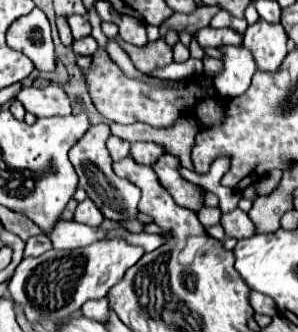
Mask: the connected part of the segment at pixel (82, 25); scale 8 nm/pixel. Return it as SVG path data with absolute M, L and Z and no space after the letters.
M69 16L69 26L71 26L71 32L73 32L75 40L91 34L91 24L89 24L87 16Z

